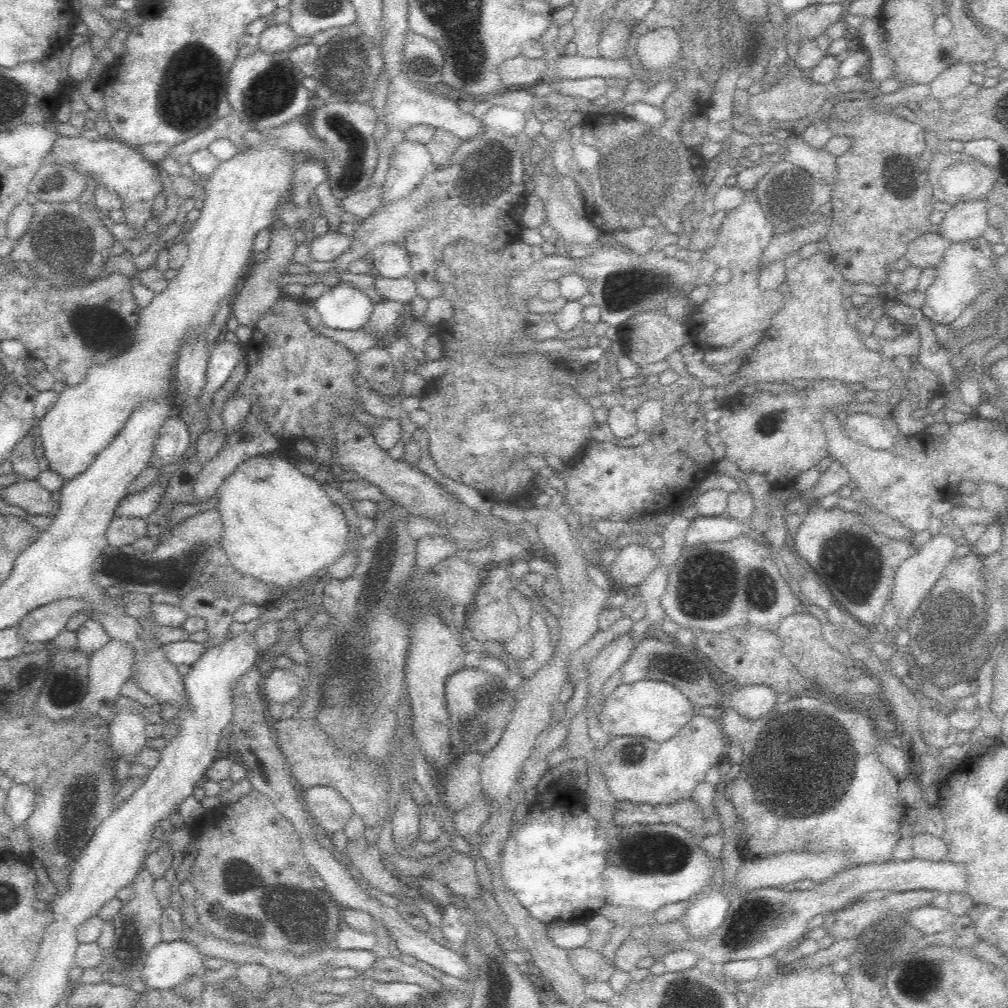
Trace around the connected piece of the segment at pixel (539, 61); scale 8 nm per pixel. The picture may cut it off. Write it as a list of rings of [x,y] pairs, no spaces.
[[[520,53],[518,56],[502,62],[497,68],[502,86],[508,88],[528,84],[536,84],[543,80],[546,59],[544,56],[527,57]]]

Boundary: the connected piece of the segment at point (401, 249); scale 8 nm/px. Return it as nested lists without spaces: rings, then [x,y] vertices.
[[[388,243],[377,246],[371,250],[368,259],[374,266],[374,275],[388,279],[398,279],[410,275],[411,262],[403,243]]]

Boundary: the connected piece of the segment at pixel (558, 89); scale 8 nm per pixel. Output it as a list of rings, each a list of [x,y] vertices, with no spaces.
[[[584,77],[584,78],[564,78],[549,82],[551,89],[555,93],[568,94],[568,96],[578,96],[585,101],[590,101],[597,96],[606,95],[608,88],[605,78]]]

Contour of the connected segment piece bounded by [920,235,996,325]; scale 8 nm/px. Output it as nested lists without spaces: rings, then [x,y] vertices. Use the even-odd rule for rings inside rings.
[[[980,235],[972,240],[952,243],[945,251],[940,266],[935,268],[936,278],[933,284],[926,289],[925,302],[920,310],[924,317],[949,325],[954,322],[982,292],[982,274],[992,266],[996,255],[988,240]]]

